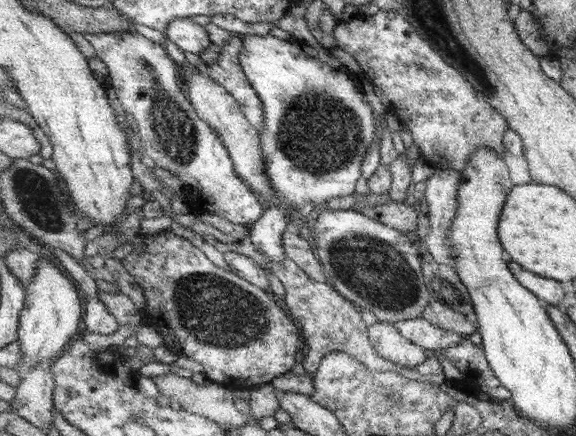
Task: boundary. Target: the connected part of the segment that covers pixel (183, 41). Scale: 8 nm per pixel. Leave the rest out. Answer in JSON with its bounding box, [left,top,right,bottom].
[165,18,212,56]

